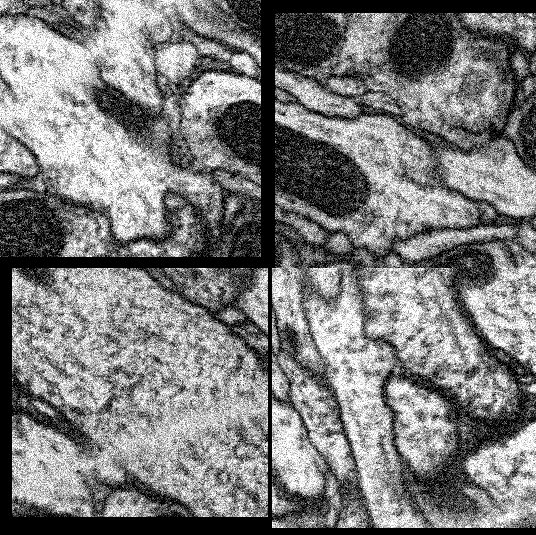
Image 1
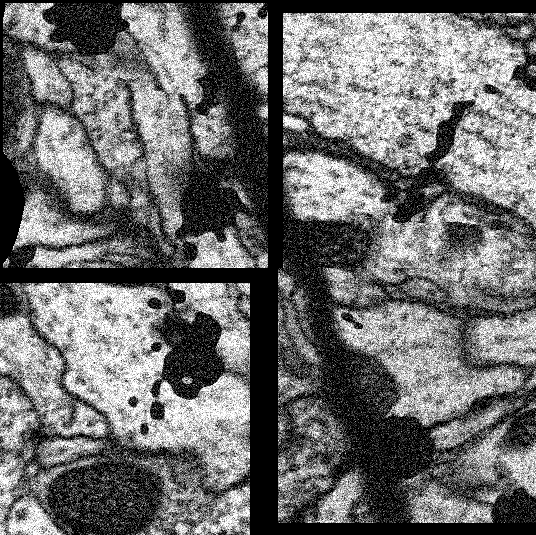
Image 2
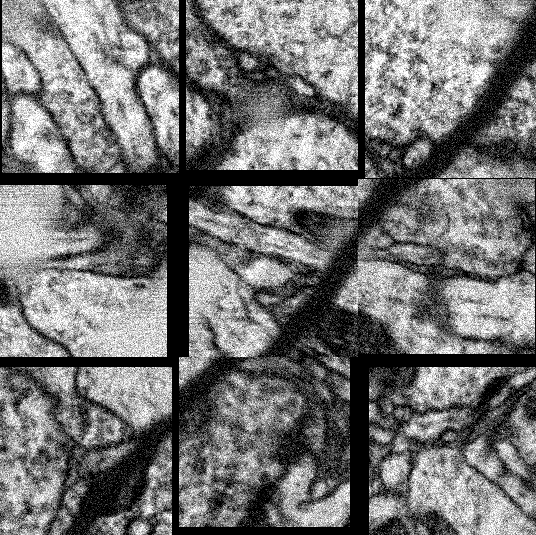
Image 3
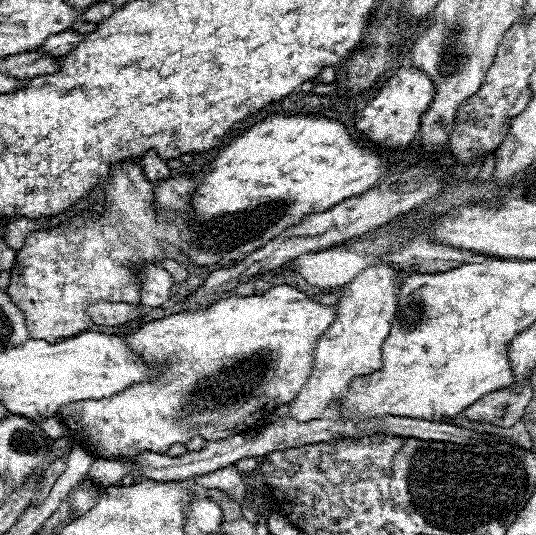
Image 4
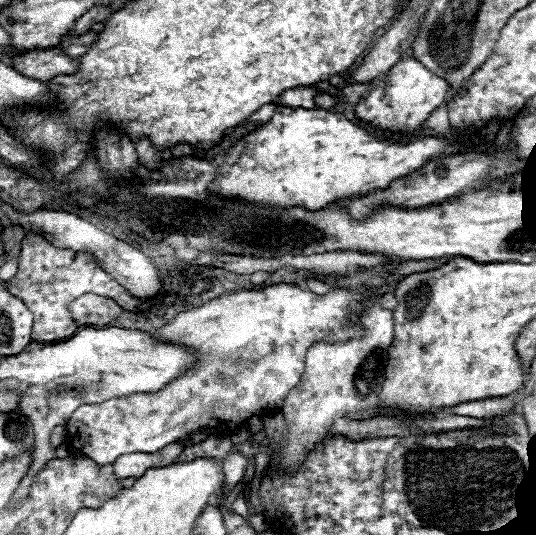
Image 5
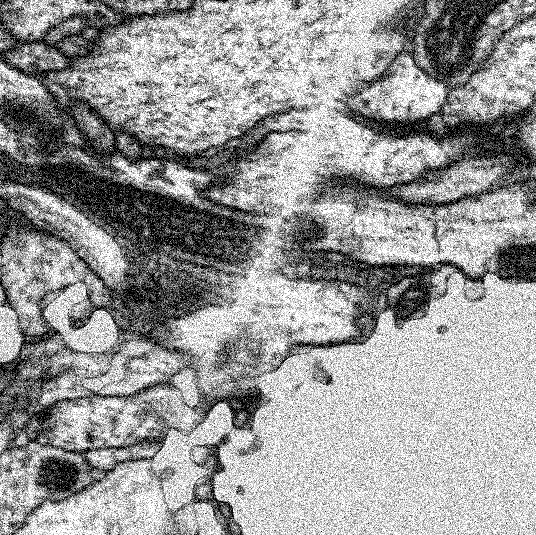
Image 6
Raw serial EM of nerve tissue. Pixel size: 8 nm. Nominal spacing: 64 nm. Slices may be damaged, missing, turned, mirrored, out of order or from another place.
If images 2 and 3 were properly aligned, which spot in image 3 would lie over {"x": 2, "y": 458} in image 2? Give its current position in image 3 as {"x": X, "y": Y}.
{"x": 34, "y": 473}

